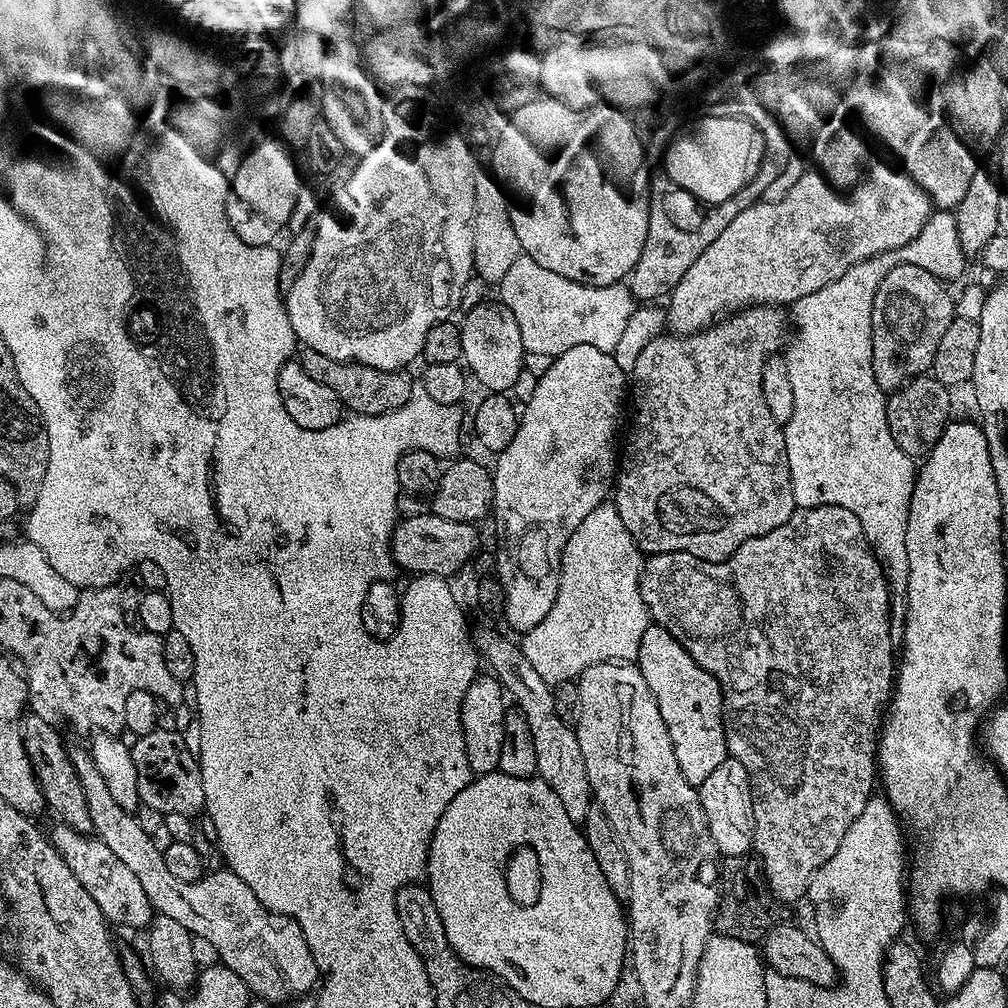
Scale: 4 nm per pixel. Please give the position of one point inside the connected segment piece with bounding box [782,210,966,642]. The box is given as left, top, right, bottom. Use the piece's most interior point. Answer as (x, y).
(841, 452)

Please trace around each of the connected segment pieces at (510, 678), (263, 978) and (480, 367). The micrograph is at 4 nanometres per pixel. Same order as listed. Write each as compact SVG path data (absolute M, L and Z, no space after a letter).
M480 628L471 633L471 643L474 645L479 659L489 664L491 675L504 685L505 693L516 699L515 707L524 715L530 725L530 738L534 742L534 754L538 754L536 775L558 794L566 814L578 826L583 825L588 809L593 807L594 797L590 778L586 774L586 762L582 762L582 746L578 746L576 729L571 724L558 718L558 710L554 710L553 685L548 684L530 666L523 647L512 640L507 640L496 628Z
M73 747L71 754L72 765L86 794L92 832L99 840L106 842L106 846L114 850L114 855L137 875L138 882L142 882L146 896L159 915L174 918L186 926L193 936L210 941L218 949L220 963L234 970L234 974L248 984L253 997L261 996L276 1004L287 992L308 994L317 987L314 954L294 921L287 918L275 920L273 913L264 908L262 902L258 902L254 890L250 890L250 886L246 886L246 882L242 882L242 878L238 878L238 874L231 870L209 871L200 880L192 882L182 882L170 874L164 854L154 848L151 835L142 830L131 811L122 809L114 802L105 778L98 774L98 766L94 766L91 751L87 747Z
M476 304L464 320L459 321L462 334L462 364L482 387L489 393L504 394L512 389L520 372L524 369L525 350L522 346L522 333L518 330L518 321L505 304Z

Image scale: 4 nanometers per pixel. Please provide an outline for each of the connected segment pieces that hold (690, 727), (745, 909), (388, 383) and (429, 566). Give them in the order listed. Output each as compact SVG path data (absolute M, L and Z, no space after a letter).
M649 623L646 634L642 634L642 646L638 646L638 654L635 658L642 678L646 678L646 686L650 686L650 694L658 702L658 714L662 714L662 722L666 722L666 730L670 734L670 742L674 746L674 758L678 758L678 766L682 770L682 778L694 786L706 782L706 777L722 762L729 759L726 746L726 734L724 733L724 692L720 684L709 672L702 670L694 658L670 634L659 624Z
M730 856L722 864L722 895L716 905L714 928L719 935L744 940L748 944L763 941L768 931L778 923L778 901L768 888L759 859L747 856Z
M304 348L299 353L298 362L302 366L302 370L306 370L306 374L310 374L310 378L314 378L314 382L322 382L322 386L334 390L334 394L338 394L341 405L349 413L357 416L386 414L406 406L406 402L410 402L410 394L414 387L411 371L378 370L374 366L356 364L352 360L326 358L326 354L318 354L318 350L309 348Z
M424 510L421 516L408 516L399 521L392 529L392 561L397 569L408 571L408 574L421 576L434 574L445 578L460 567L467 565L481 547L480 532L476 524L450 522L450 518L436 516L431 510Z

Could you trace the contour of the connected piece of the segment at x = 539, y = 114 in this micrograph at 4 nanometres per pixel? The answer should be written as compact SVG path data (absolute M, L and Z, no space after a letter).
M537 98L510 113L492 148L490 171L508 197L521 253L534 258L538 266L586 286L610 286L631 277L646 242L649 161L637 125L624 116L611 104L571 108L560 100Z

